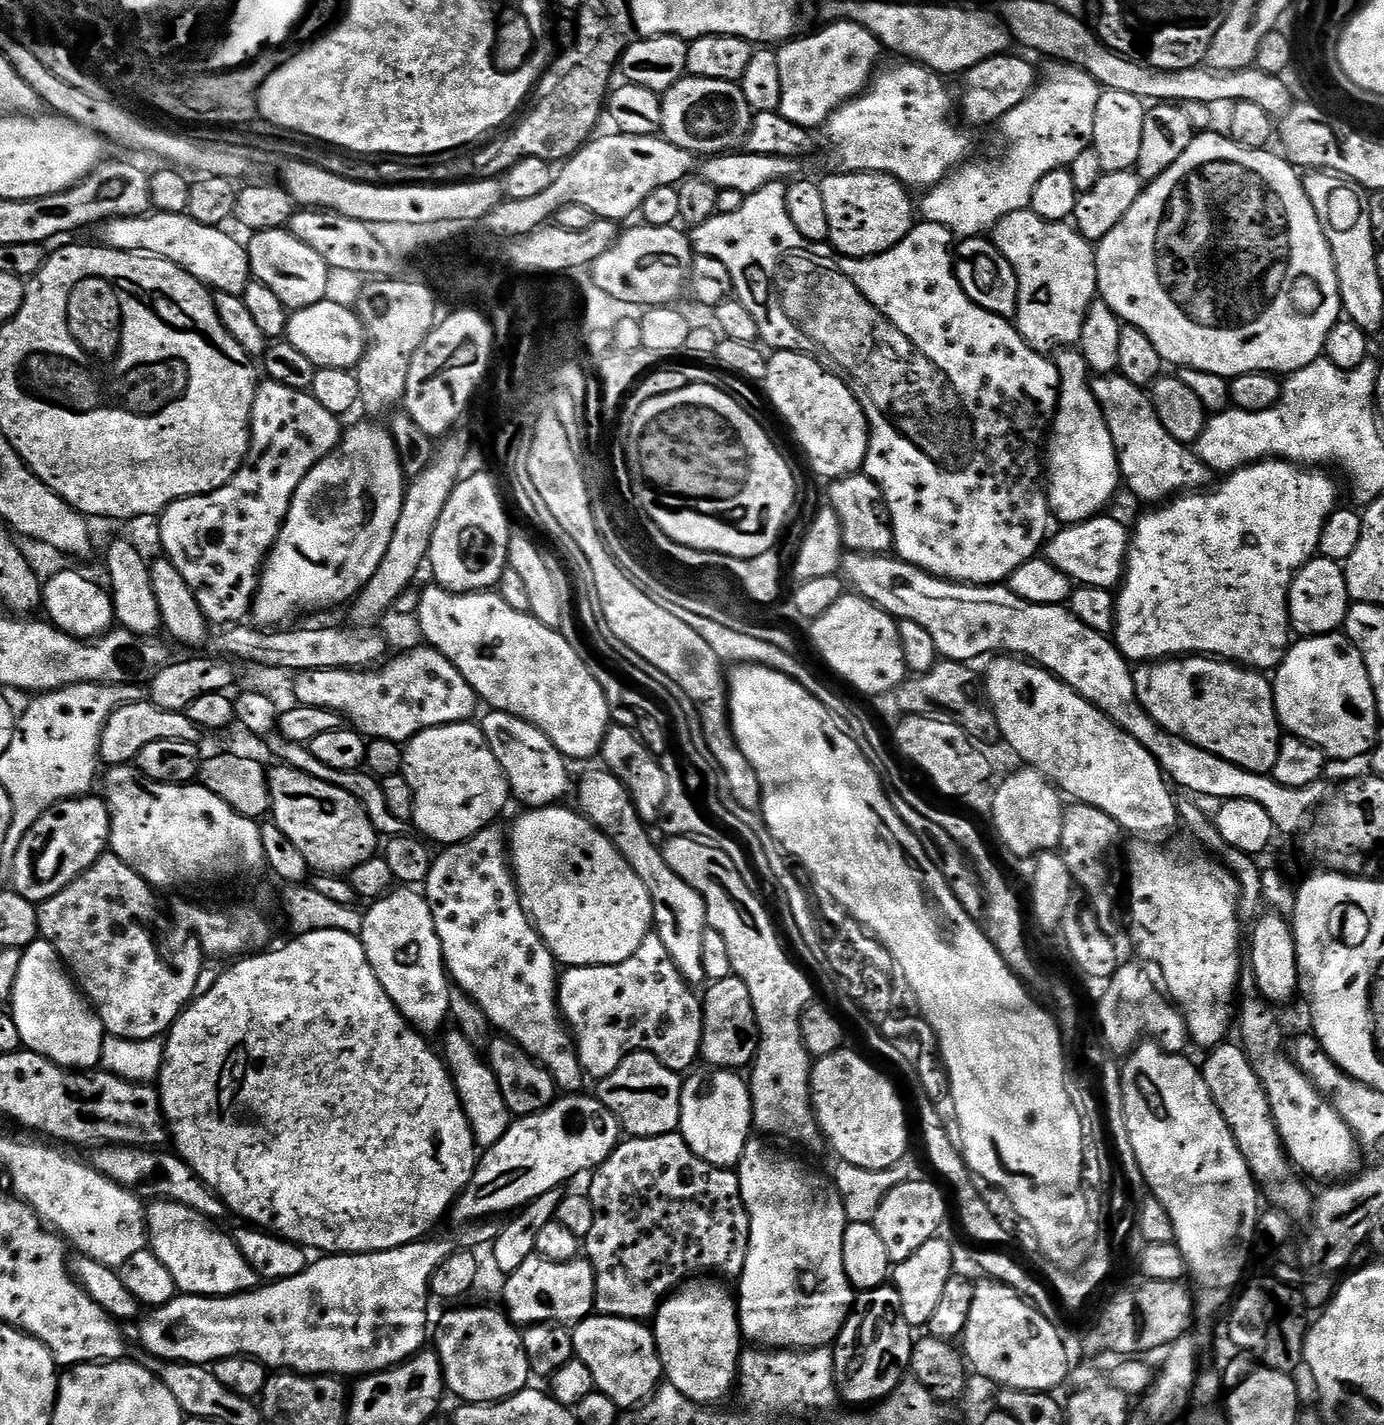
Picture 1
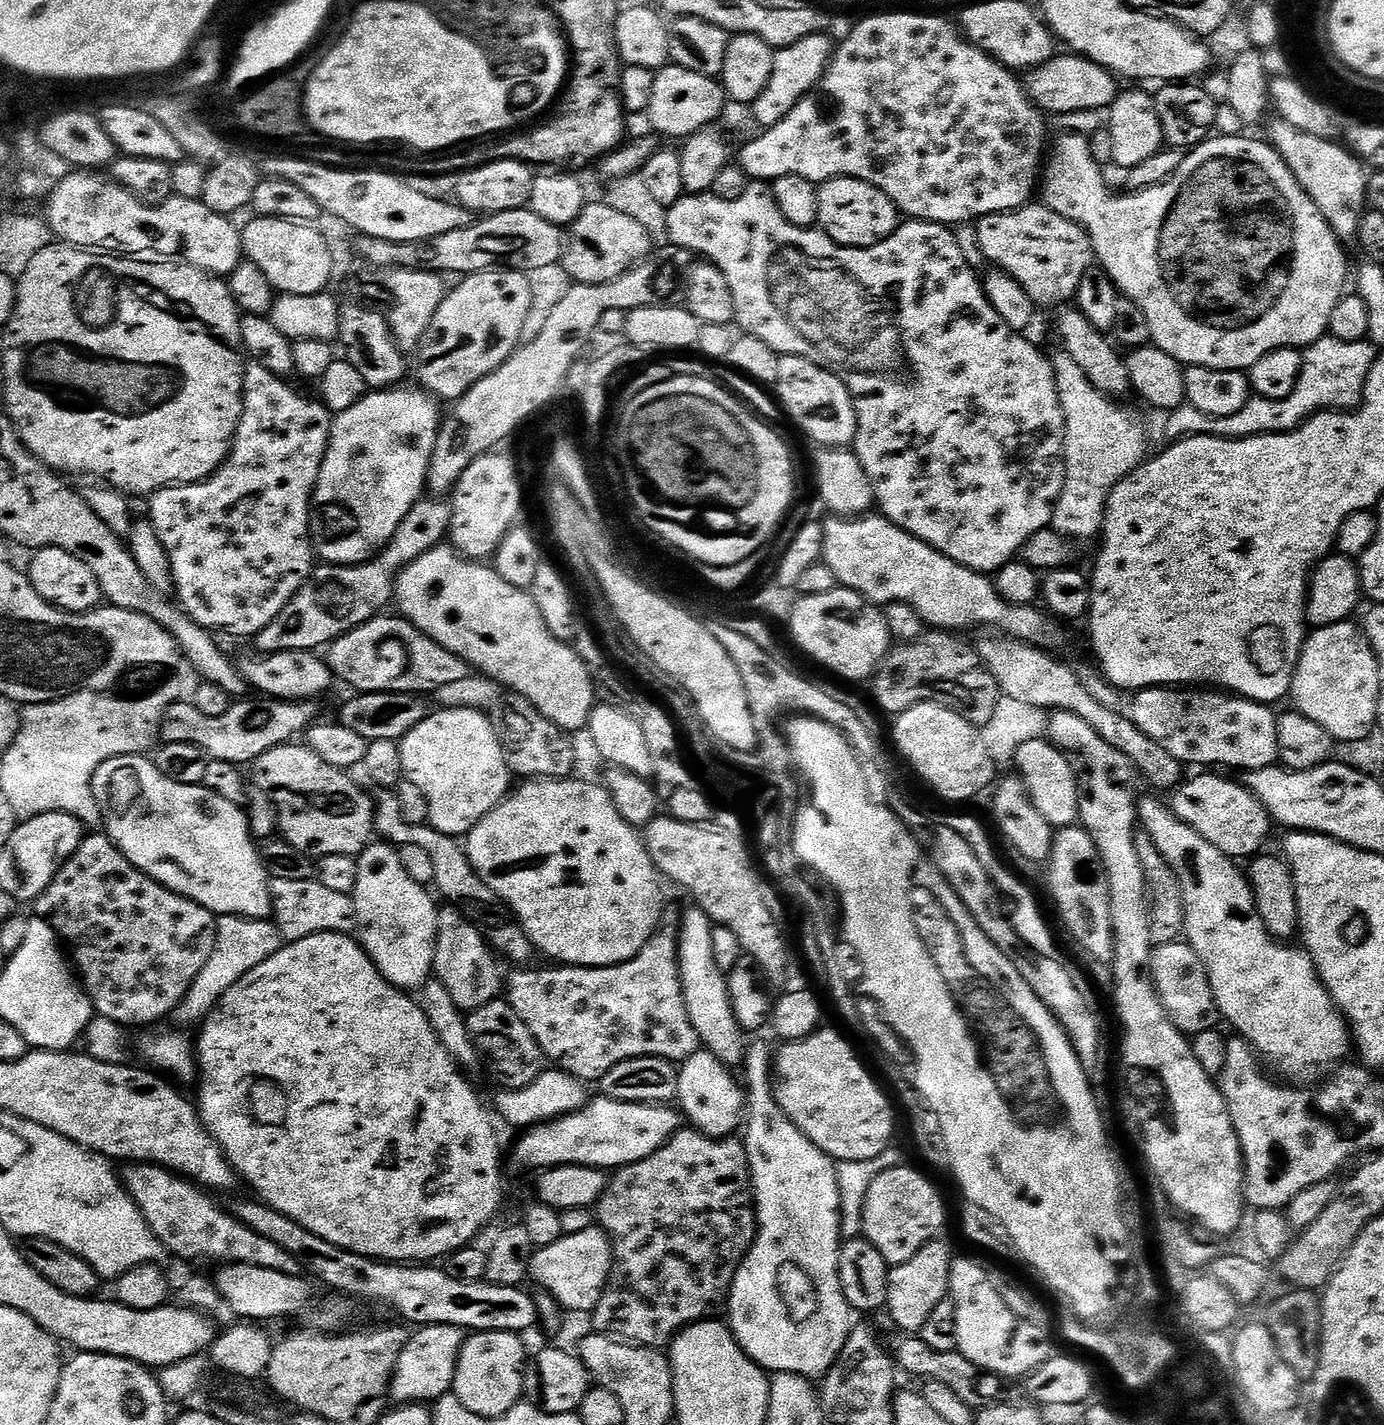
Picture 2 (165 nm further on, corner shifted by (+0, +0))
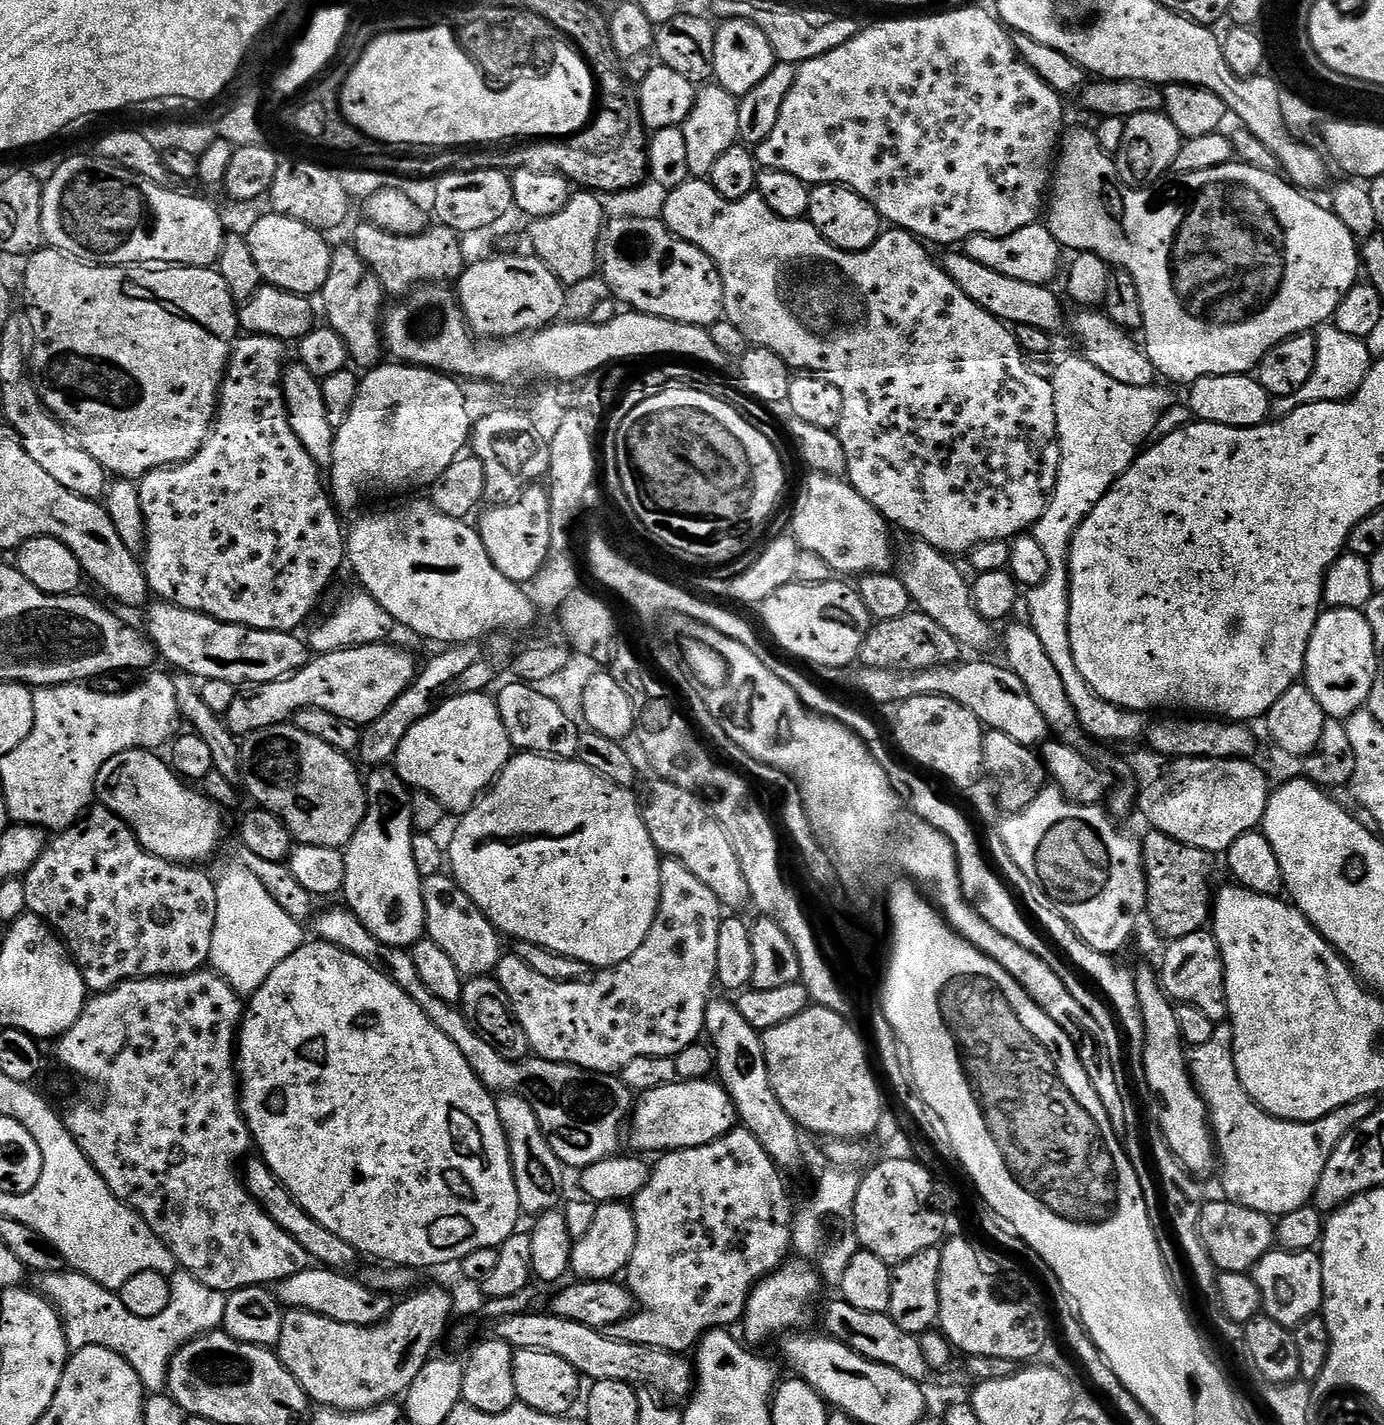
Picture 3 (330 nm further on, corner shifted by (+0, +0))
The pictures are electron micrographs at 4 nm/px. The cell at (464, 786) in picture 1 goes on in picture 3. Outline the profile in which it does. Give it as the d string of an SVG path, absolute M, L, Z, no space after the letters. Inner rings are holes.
M471 692L465 696L449 696L441 708L440 705L433 707L402 738L394 757L394 771L409 789L431 790L445 809L452 810L467 798L468 792L483 793L493 783L498 768L492 765L488 752L511 753L513 746L502 722L500 705L491 695ZM440 748L449 752L448 760L441 764ZM435 784L444 784L444 788L435 788Z

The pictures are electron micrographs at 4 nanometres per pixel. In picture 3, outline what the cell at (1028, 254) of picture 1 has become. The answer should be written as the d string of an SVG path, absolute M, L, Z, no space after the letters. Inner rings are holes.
M1037 222L1018 230L1009 236L972 236L962 245L965 256L974 258L974 262L984 264L1006 278L1018 278L1018 282L1051 285L1056 275L1061 275L1060 252L1062 245L1043 223Z

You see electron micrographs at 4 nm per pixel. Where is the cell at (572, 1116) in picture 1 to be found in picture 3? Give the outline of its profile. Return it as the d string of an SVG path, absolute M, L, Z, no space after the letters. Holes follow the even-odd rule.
M712 1078L702 1080L680 1080L674 1084L658 1086L643 1093L635 1101L630 1113L632 1144L637 1153L677 1152L683 1148L706 1146L722 1138L737 1127L738 1117L734 1102L723 1084Z

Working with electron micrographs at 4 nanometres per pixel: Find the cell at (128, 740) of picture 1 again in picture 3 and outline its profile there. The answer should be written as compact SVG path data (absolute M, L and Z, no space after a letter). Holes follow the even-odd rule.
M390 643L360 644L343 651L326 652L309 659L304 668L285 679L249 687L248 696L237 695L236 701L228 708L226 727L237 737L243 738L249 736L251 732L266 730L275 724L291 721L297 712L303 712L305 708L317 708L322 712L329 712L357 726L372 724L412 685L418 675L415 658Z

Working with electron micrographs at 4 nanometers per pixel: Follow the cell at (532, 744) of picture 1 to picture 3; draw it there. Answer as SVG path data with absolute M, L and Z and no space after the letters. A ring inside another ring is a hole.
M513 682L498 697L502 722L513 749L539 752L541 756L555 756L557 760L570 760L579 753L581 729L562 714L557 702L538 694L531 683Z

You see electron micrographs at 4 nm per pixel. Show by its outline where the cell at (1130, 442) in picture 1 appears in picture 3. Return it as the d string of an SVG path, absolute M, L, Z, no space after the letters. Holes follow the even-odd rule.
M952 250L942 267L950 279L959 286L982 310L986 310L994 318L1004 321L1009 326L1030 326L1040 328L1043 332L1057 334L1064 328L1064 308L1060 300L1051 291L1051 287L1030 282L1018 282L1018 278L1006 278L1006 274L998 274L984 264L974 262L974 258L965 256L963 251Z

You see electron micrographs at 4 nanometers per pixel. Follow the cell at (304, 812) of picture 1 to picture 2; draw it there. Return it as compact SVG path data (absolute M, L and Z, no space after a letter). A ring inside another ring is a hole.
M289 742L278 745L274 750L266 750L251 765L250 780L256 783L261 797L271 802L276 811L278 832L283 839L294 849L309 858L321 856L354 856L373 843L373 809L374 800L368 797L354 781L347 771L330 766L318 758L318 754L311 752L300 742Z

